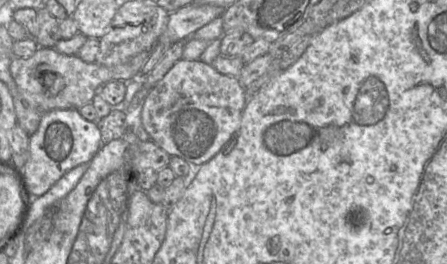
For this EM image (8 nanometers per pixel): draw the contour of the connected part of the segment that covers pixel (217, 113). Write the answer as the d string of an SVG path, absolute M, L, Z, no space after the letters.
M178 60L149 91L141 121L150 139L170 156L203 165L237 134L247 105L245 88L237 77L219 73L201 60Z

